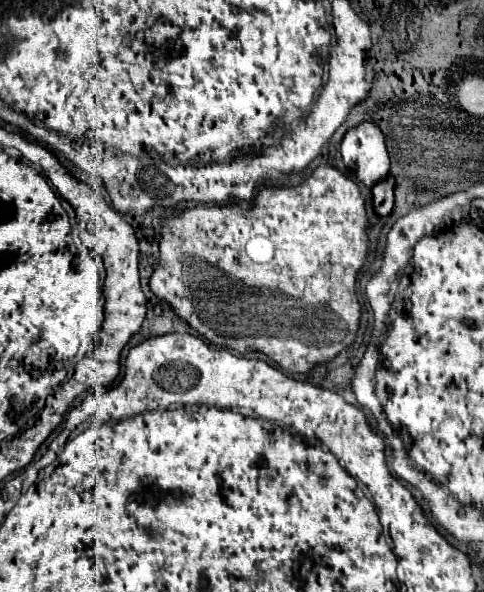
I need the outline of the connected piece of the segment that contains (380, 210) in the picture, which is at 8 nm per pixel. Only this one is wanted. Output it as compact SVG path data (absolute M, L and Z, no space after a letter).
M388 175L386 181L378 181L372 187L372 197L374 197L374 211L378 215L390 215L392 205L394 205L394 177Z

